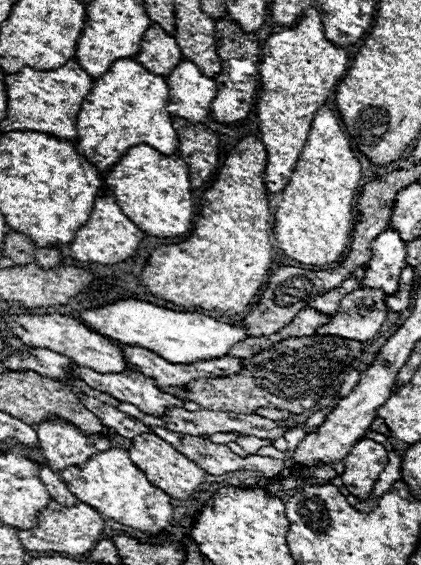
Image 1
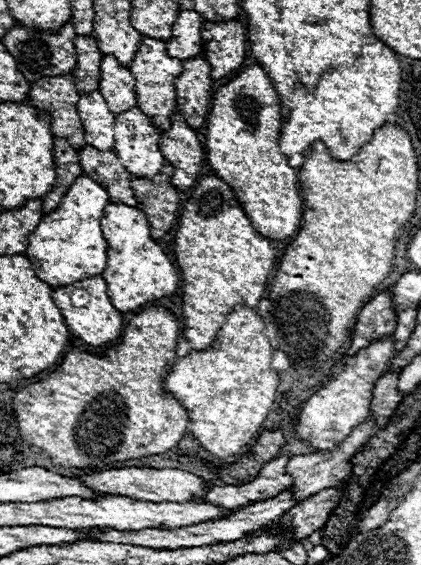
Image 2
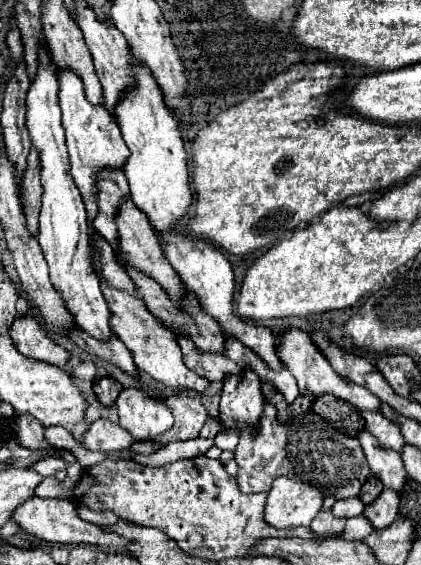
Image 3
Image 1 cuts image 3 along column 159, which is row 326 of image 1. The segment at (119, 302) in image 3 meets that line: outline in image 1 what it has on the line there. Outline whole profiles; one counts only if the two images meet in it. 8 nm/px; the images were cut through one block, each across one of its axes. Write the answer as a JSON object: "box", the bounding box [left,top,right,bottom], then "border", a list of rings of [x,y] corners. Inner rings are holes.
{"box":[316,290,386,342],"border":[[[354,290],[350,296],[340,300],[338,312],[330,316],[330,322],[316,330],[316,334],[324,336],[340,336],[358,342],[372,340],[384,318],[386,318],[386,304],[384,292],[378,290]]]}

